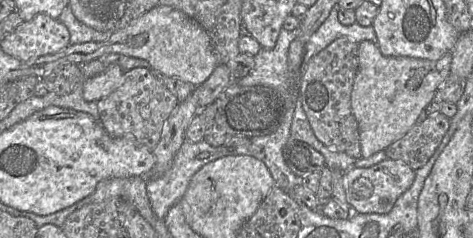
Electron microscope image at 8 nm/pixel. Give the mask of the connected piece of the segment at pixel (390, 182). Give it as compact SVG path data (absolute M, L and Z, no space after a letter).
M386 158L370 167L351 167L344 172L343 186L353 213L387 214L397 199L409 189L414 178L415 170L404 162Z

